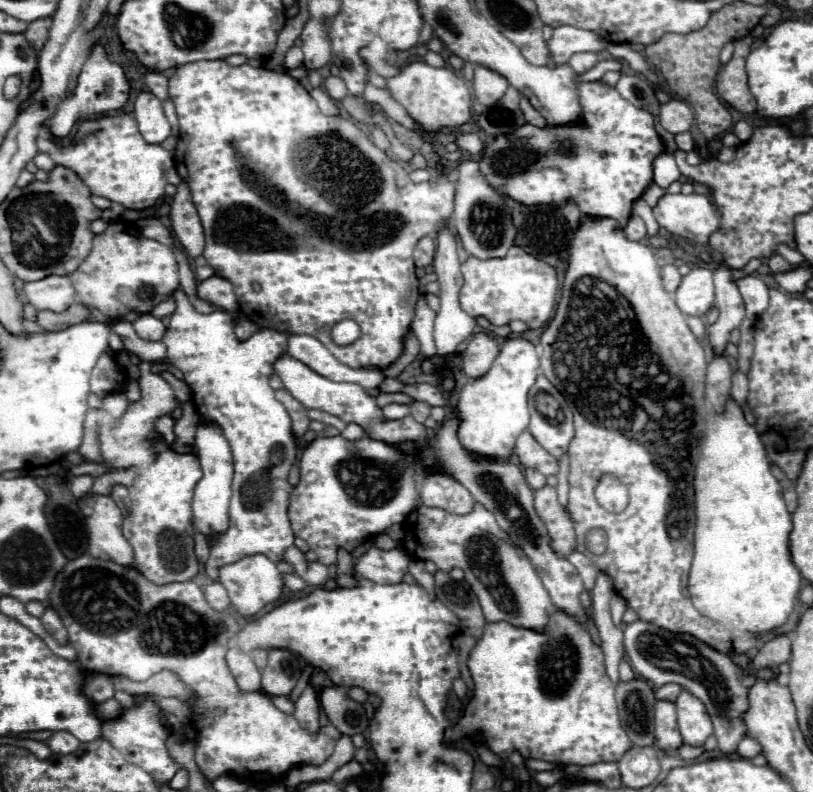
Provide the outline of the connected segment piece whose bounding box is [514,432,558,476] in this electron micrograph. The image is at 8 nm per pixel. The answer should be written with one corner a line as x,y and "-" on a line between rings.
522,432
518,442
516,442
516,456
520,458
522,466
526,468
536,468
538,472
542,472
544,476
556,474
558,472
558,460
546,452
530,432

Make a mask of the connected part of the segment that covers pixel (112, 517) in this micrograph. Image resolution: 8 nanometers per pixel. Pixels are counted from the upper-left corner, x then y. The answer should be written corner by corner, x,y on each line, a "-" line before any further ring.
88,494
78,500
90,532
88,552
100,560
112,560
122,566
134,564
134,550
122,534
122,512
110,496

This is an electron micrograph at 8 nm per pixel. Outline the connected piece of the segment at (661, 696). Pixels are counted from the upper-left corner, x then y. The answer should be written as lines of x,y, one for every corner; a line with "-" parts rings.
664,684
664,686
660,686
658,690
656,690
656,698
658,700
676,700
678,698
678,694
680,694
680,684

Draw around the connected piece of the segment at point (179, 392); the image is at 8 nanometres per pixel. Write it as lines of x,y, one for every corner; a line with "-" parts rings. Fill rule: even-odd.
164,372
164,378
172,384
172,388
174,388
174,392
176,392
176,398
178,398
180,402
188,402
188,400
190,400
190,388
188,388
182,380
174,378
174,376
168,374
168,372

